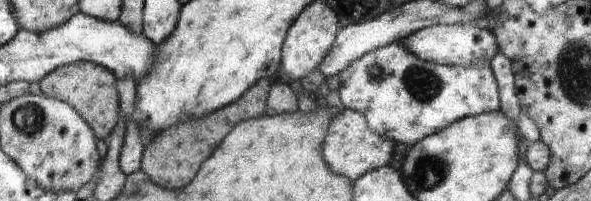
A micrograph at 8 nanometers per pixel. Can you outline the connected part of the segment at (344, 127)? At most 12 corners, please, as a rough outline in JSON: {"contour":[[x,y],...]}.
{"contour":[[362,113],[330,123],[324,152],[335,173],[356,180],[388,166],[394,142]]}

